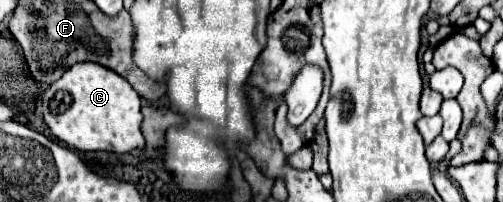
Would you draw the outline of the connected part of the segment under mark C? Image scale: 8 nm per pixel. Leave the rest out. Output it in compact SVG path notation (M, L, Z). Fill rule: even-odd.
M76 63L72 65L58 81L54 81L44 97L42 97L42 117L44 123L50 127L52 135L58 137L62 143L66 143L72 149L78 151L112 151L112 153L130 153L136 147L144 147L144 137L140 131L142 125L142 99L132 89L132 85L114 73L108 67L96 65L96 63ZM60 93L68 93L70 101L56 101Z

